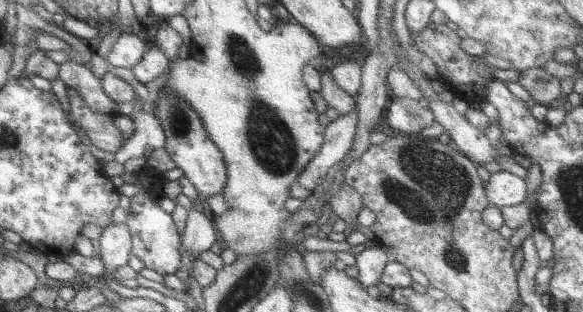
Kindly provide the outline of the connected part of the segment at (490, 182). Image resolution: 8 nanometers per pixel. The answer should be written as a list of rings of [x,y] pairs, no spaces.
[[[503,169],[485,175],[485,187],[490,205],[498,208],[519,205],[528,199],[525,180]]]

